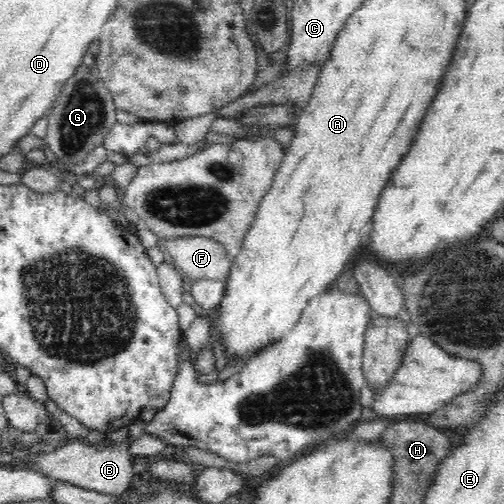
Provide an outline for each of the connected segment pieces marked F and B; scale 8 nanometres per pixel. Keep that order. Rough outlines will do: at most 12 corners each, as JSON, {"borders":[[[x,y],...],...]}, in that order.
{"borders":[[[138,225],[147,248],[160,246],[192,281],[226,281],[232,262],[212,238],[159,240]],[[132,442],[45,447],[43,474],[106,496],[132,488]]]}

